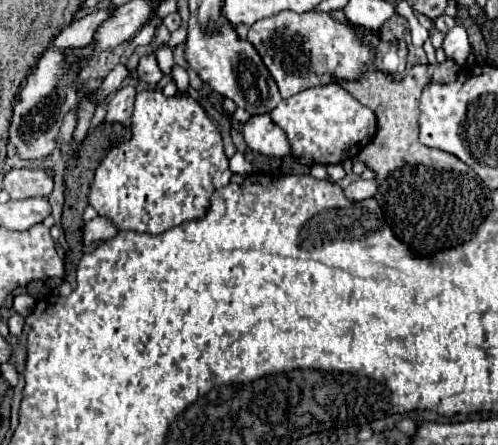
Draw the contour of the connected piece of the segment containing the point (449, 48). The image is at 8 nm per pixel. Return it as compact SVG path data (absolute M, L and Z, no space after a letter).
M458 24L452 30L448 30L444 36L442 48L450 60L458 60L458 64L464 64L470 54L470 42L468 42L468 34L464 26Z

